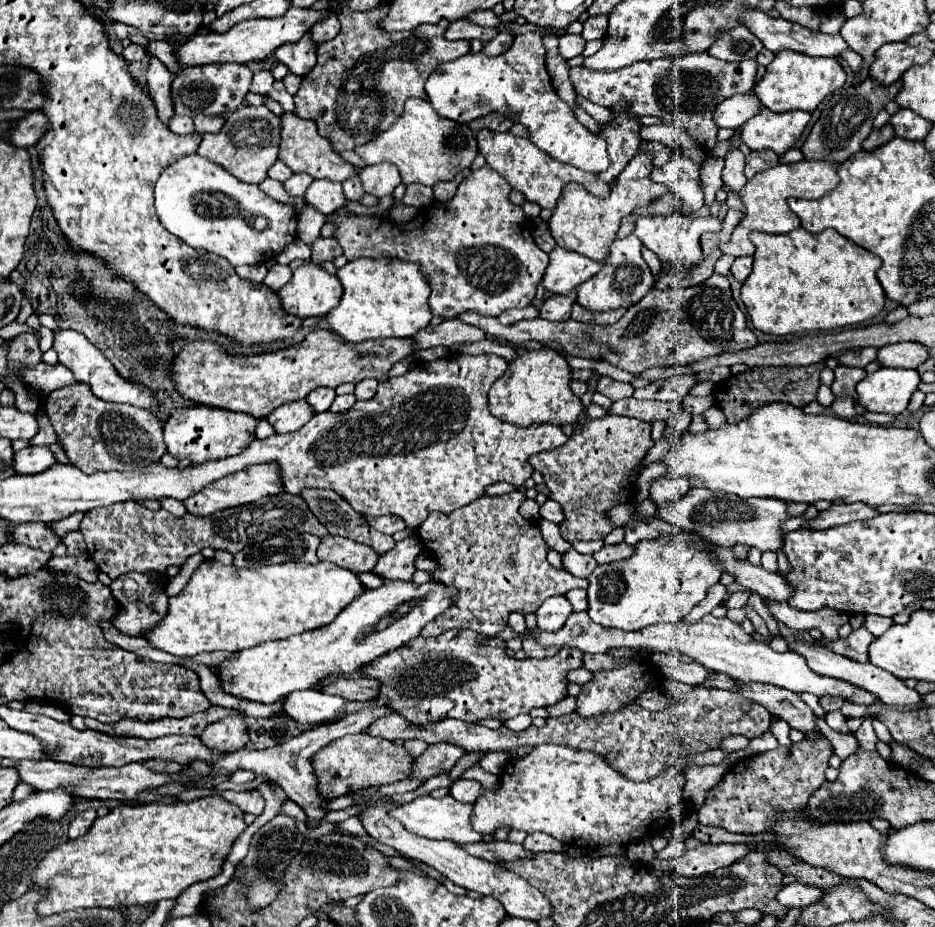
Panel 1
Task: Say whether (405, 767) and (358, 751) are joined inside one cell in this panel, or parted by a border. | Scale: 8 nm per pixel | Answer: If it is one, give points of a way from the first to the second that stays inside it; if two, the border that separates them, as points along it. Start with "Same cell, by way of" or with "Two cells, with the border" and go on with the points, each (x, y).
Same cell, by way of (368, 755)

